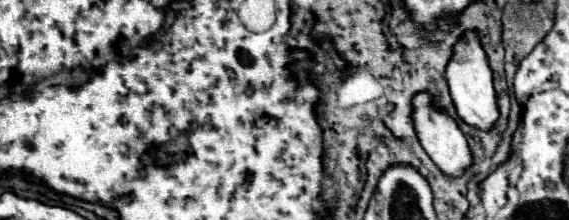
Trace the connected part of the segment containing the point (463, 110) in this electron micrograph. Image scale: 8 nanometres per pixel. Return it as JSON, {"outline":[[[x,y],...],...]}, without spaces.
{"outline":[[[466,32],[466,36],[454,46],[454,58],[450,60],[446,68],[446,78],[450,84],[450,96],[458,116],[476,130],[482,130],[482,132],[492,130],[500,118],[500,112],[496,104],[496,92],[492,86],[492,70],[488,66],[488,58],[478,42],[476,32]]]}

